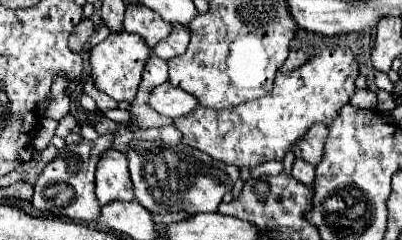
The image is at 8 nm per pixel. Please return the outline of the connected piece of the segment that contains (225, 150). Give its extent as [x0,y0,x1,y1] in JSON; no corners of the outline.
[173,47,359,169]

